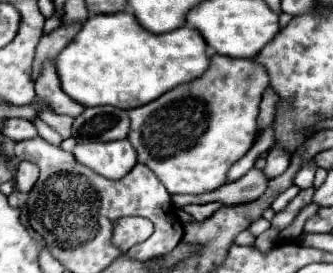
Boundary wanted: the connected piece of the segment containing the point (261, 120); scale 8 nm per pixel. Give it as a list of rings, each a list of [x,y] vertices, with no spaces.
[[[269,87],[267,88],[267,95],[262,96],[257,119],[258,136],[260,136],[263,131],[272,124],[275,116],[275,106],[278,100],[276,93]]]

